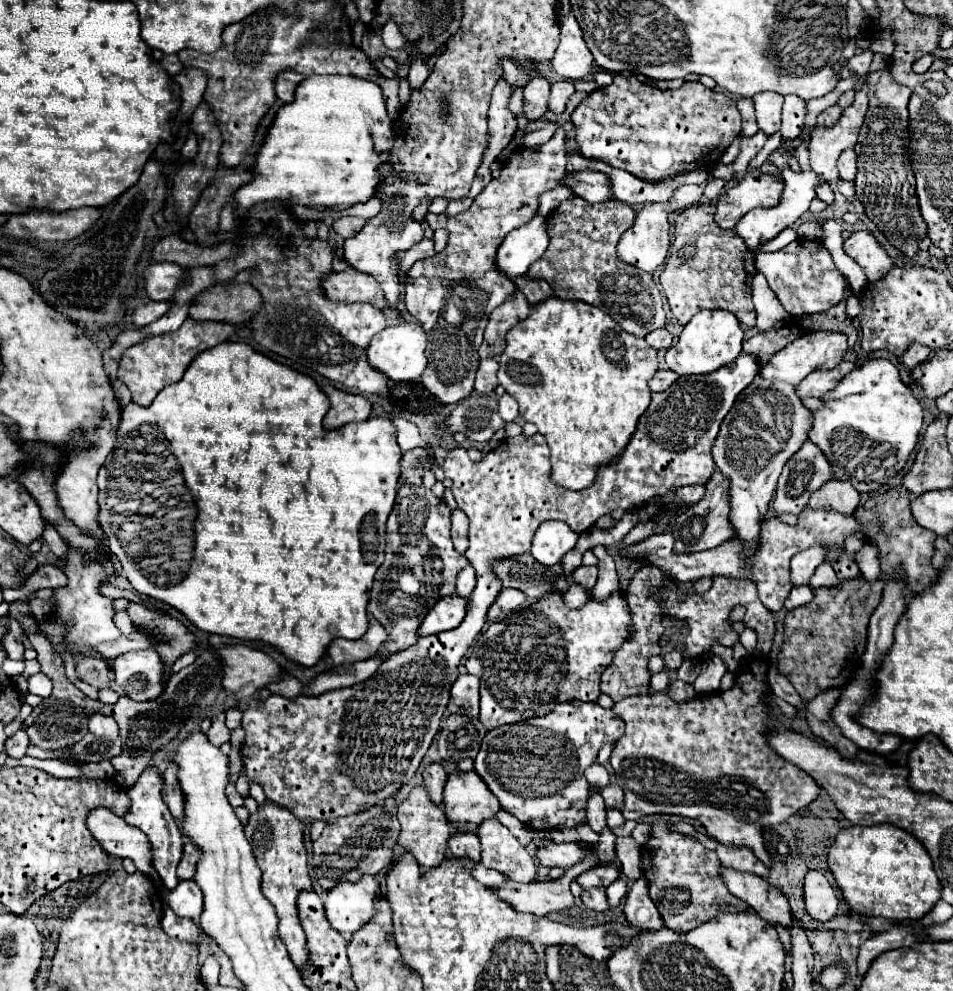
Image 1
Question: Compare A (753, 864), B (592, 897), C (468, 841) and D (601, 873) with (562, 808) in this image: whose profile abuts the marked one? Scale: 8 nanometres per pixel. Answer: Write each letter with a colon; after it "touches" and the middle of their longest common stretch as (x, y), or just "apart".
A: apart
B: apart
C: apart
D: apart

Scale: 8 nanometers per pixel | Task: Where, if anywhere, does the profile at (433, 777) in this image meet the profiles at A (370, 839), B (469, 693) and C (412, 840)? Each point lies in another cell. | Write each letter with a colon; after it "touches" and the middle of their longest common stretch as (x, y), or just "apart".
A: apart
B: apart
C: touches (430, 797)

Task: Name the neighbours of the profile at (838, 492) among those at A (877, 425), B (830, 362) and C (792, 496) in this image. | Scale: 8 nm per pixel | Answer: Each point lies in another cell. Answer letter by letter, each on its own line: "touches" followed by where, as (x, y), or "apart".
A: touches (848, 481)
B: apart
C: touches (817, 489)

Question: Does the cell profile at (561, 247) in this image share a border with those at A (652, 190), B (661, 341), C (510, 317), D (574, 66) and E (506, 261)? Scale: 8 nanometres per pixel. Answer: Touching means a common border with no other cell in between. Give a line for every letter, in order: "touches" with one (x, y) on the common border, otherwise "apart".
A: touches (624, 202)
B: touches (652, 331)
C: apart
D: apart
E: touches (544, 250)

